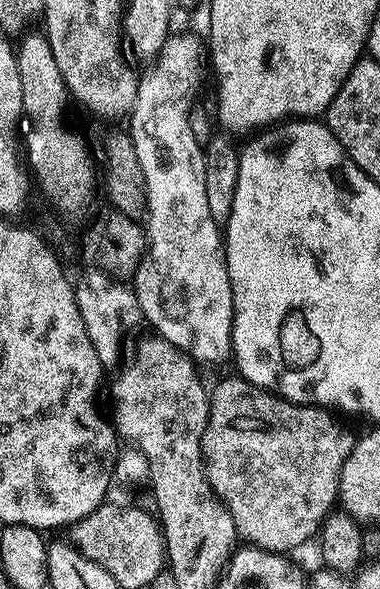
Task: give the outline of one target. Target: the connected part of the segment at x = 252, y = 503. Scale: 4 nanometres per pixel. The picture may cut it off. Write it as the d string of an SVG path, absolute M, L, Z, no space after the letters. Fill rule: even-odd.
M245 379L237 380L222 381L210 393L210 423L202 441L206 474L214 493L228 507L239 538L247 546L290 555L305 541L319 536L322 524L335 508L340 477L354 451L356 437L342 429L339 418L329 409L297 405Z

